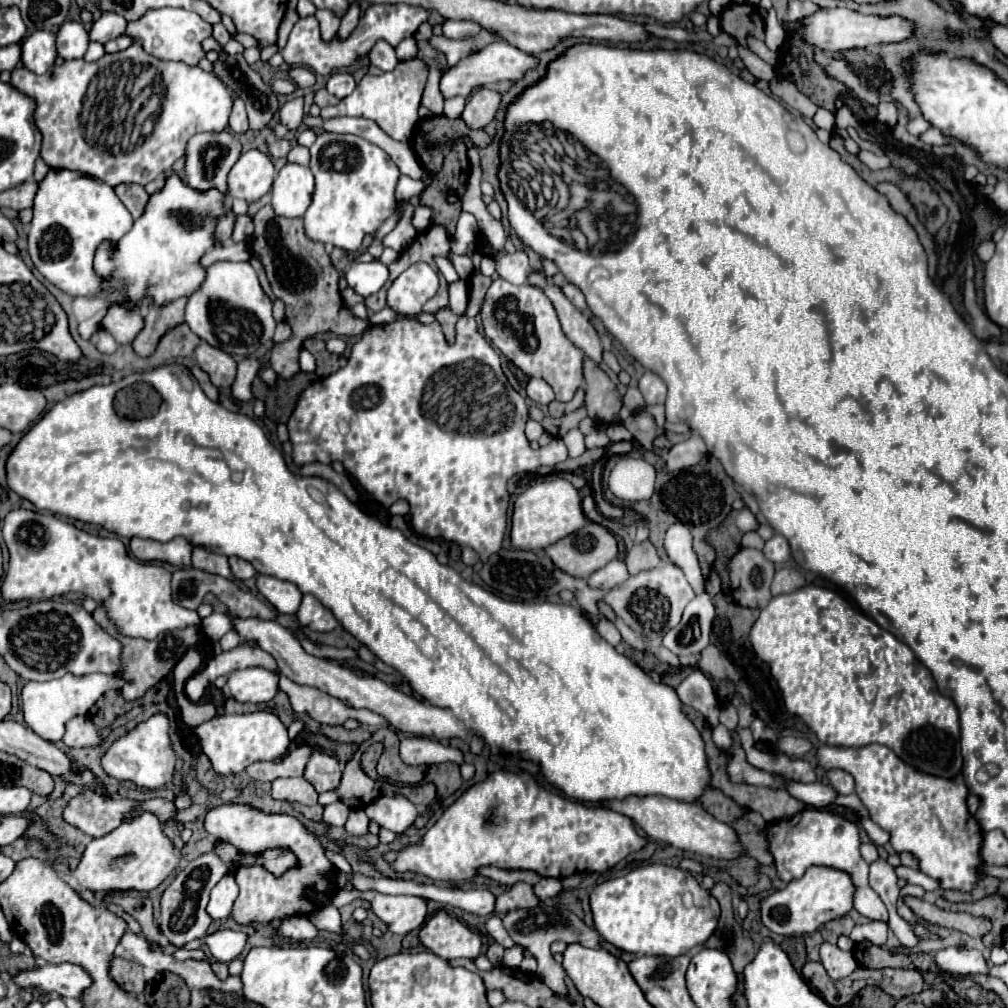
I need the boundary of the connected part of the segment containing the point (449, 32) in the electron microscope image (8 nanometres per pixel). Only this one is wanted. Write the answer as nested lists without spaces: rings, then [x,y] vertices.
[[[447,20],[443,24],[443,36],[445,38],[467,38],[481,32],[481,26],[467,20]]]

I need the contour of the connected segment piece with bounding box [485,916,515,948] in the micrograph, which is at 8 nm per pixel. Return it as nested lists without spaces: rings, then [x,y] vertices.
[[[497,916],[487,918],[485,930],[487,931],[487,935],[495,940],[497,944],[501,944],[503,948],[513,948],[513,946],[515,946],[515,942],[511,939],[511,936],[509,936],[507,930],[503,928],[501,918],[497,918]]]

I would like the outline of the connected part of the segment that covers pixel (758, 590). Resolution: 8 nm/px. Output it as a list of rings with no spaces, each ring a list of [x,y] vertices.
[[[741,548],[731,560],[731,592],[737,604],[763,608],[771,600],[771,580],[775,566],[753,548]]]

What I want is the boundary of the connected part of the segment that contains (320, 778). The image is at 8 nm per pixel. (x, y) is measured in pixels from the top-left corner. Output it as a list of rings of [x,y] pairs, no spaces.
[[[315,750],[307,768],[305,768],[305,778],[315,786],[317,792],[327,792],[335,790],[341,782],[343,766],[335,756],[329,756],[325,752]]]

